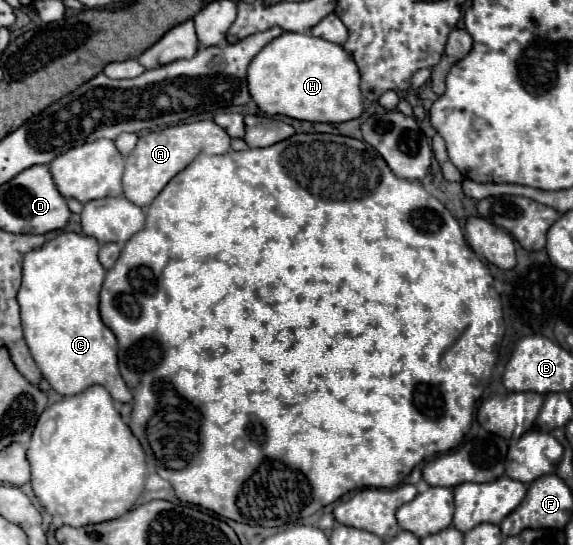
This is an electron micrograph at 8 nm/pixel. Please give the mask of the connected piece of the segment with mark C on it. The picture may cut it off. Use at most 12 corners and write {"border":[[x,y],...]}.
{"border":[[92,236],[24,256],[24,338],[62,396],[132,402]]}

